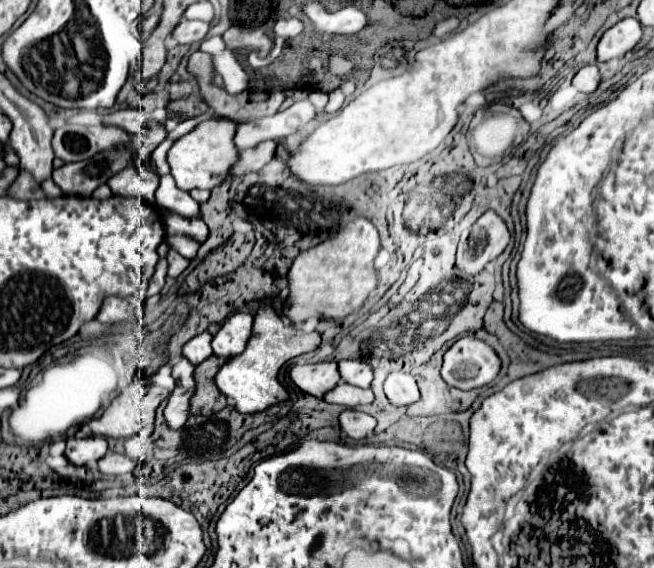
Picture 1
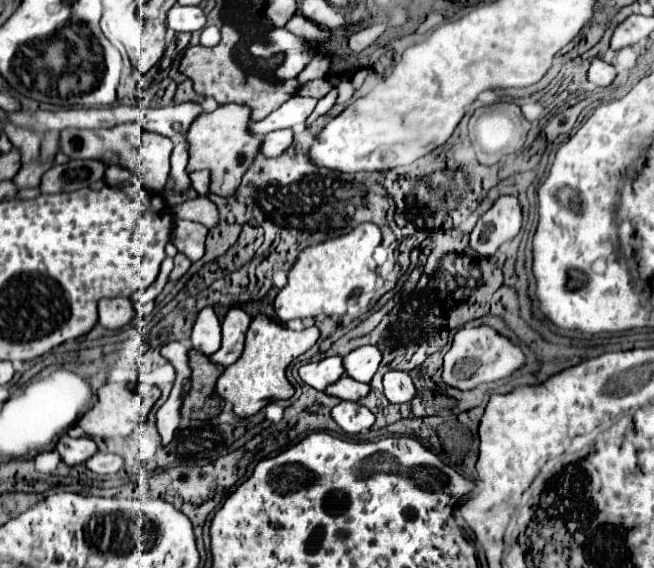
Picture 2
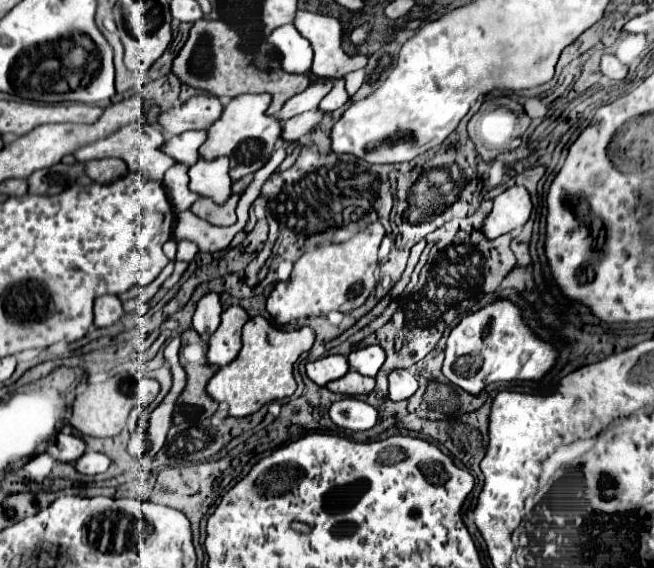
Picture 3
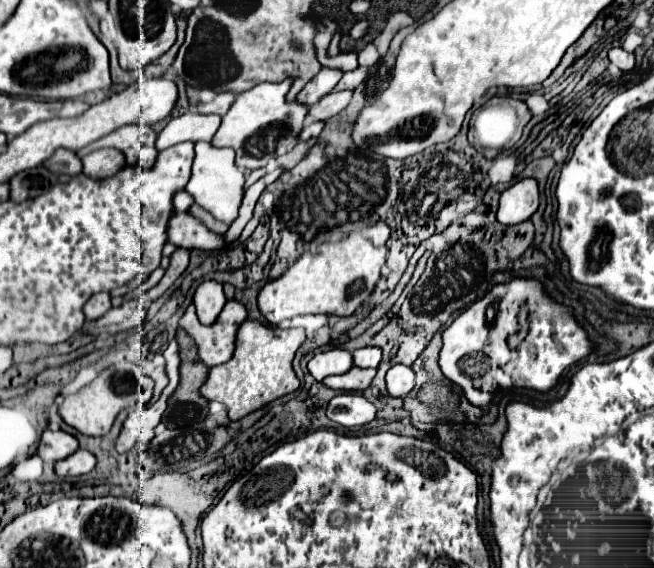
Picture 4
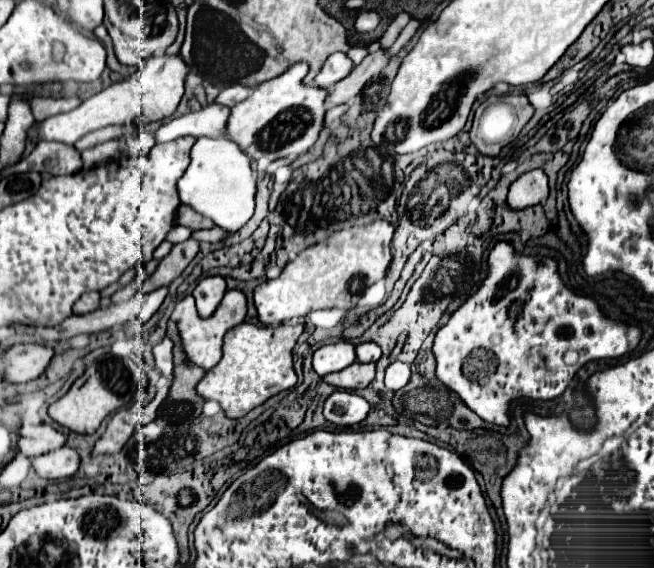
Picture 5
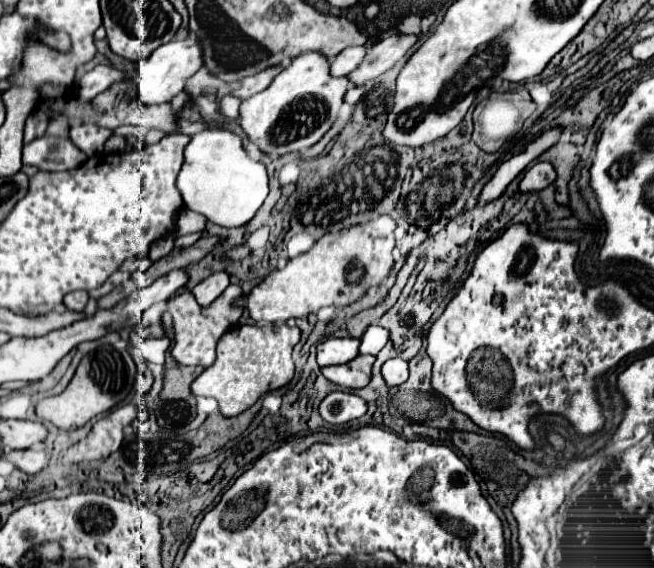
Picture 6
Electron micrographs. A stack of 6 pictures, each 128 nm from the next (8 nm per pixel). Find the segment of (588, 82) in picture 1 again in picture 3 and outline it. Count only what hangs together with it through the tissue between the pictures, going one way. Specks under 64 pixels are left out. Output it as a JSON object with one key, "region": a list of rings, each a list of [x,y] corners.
{"region":[[[604,54],[604,56],[602,56],[600,68],[602,68],[602,74],[606,74],[606,76],[612,78],[612,80],[626,78],[626,74],[628,74],[628,66],[622,64],[622,62],[620,62],[616,56],[612,56],[612,54]]]}

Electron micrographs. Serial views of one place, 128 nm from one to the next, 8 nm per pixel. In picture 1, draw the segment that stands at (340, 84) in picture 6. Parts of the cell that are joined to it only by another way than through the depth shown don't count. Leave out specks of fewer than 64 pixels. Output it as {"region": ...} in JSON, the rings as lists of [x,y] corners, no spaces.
{"region":[[[210,118],[206,122],[200,122],[194,130],[184,134],[174,142],[174,146],[168,152],[168,162],[172,168],[172,176],[176,178],[176,184],[182,190],[194,190],[194,188],[206,188],[212,190],[220,186],[226,176],[230,174],[230,168],[238,160],[238,148],[234,144],[236,134],[236,122],[230,118]]]}

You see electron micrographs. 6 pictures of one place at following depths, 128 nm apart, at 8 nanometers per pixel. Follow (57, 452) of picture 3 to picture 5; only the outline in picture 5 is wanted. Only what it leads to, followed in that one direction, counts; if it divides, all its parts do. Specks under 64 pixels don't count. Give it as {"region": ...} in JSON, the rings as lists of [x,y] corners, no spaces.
{"region":[[[38,424],[38,426],[24,426],[18,430],[18,454],[24,454],[28,458],[32,456],[40,456],[44,452],[62,448],[66,444],[64,434],[60,434],[58,430],[54,430],[48,424]]]}

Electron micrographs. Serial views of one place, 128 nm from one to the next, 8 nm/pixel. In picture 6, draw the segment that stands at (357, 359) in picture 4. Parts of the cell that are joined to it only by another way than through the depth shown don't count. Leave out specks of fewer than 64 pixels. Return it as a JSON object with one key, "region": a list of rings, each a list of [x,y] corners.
{"region":[[[370,324],[364,336],[360,338],[360,354],[376,356],[386,346],[386,342],[388,342],[388,330],[378,324]]]}

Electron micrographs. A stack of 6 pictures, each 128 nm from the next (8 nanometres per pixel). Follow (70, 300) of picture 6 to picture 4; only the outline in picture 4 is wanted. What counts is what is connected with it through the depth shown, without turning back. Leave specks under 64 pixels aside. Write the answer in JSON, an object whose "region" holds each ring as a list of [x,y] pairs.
{"region":[[[98,292],[94,294],[86,304],[84,304],[84,316],[86,320],[96,320],[110,308],[110,294],[108,292]]]}

